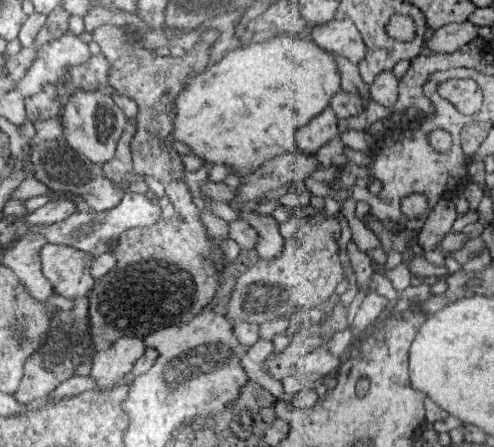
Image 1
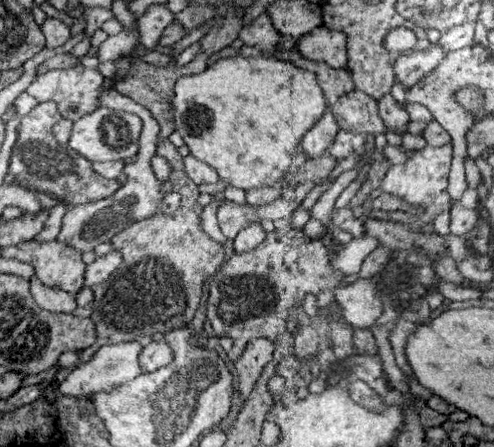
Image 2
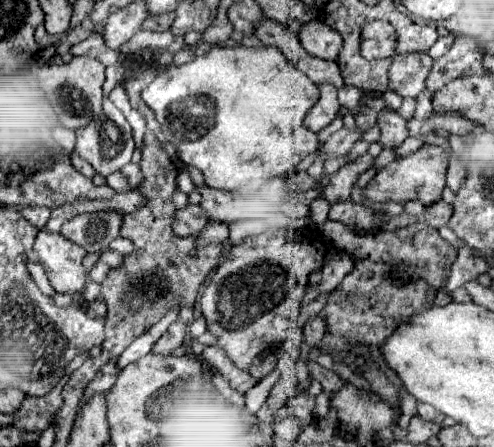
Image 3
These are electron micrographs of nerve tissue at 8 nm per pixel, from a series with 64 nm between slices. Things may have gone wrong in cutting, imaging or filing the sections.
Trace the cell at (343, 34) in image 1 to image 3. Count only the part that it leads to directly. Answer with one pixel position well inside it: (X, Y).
(318, 40)

